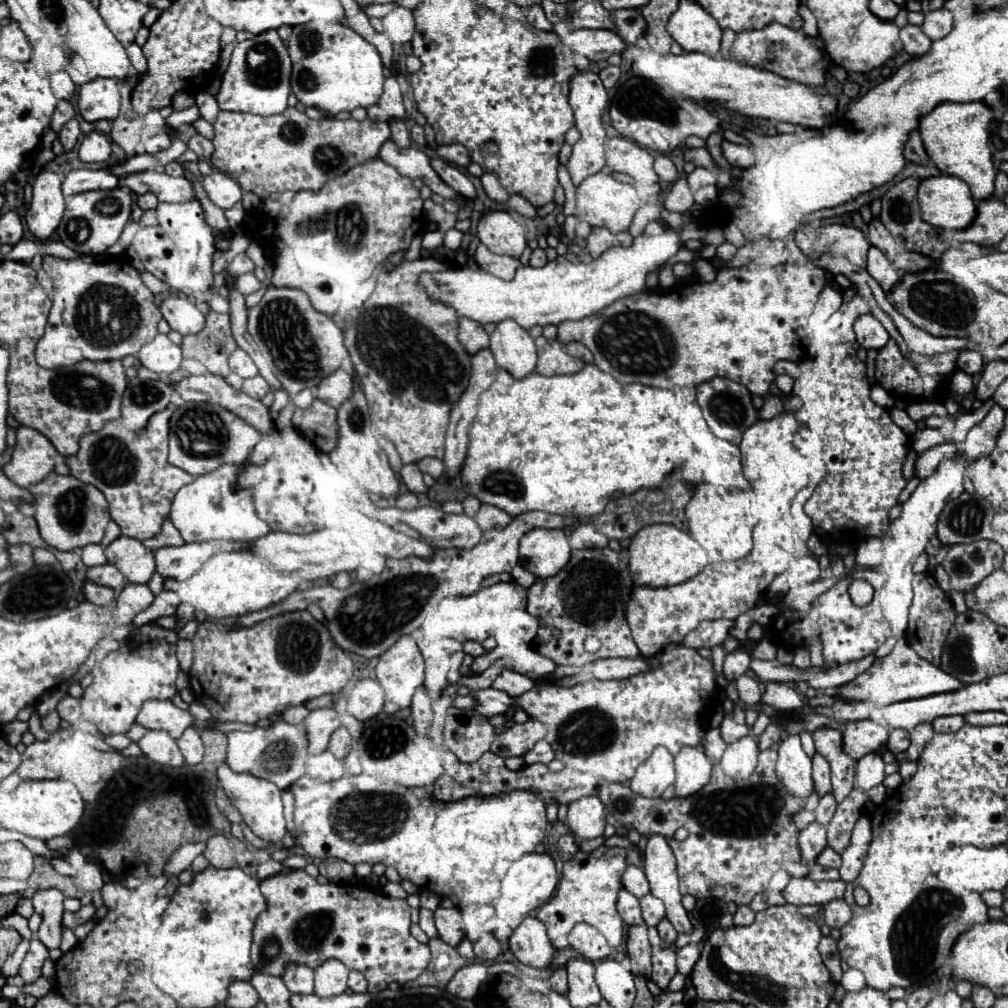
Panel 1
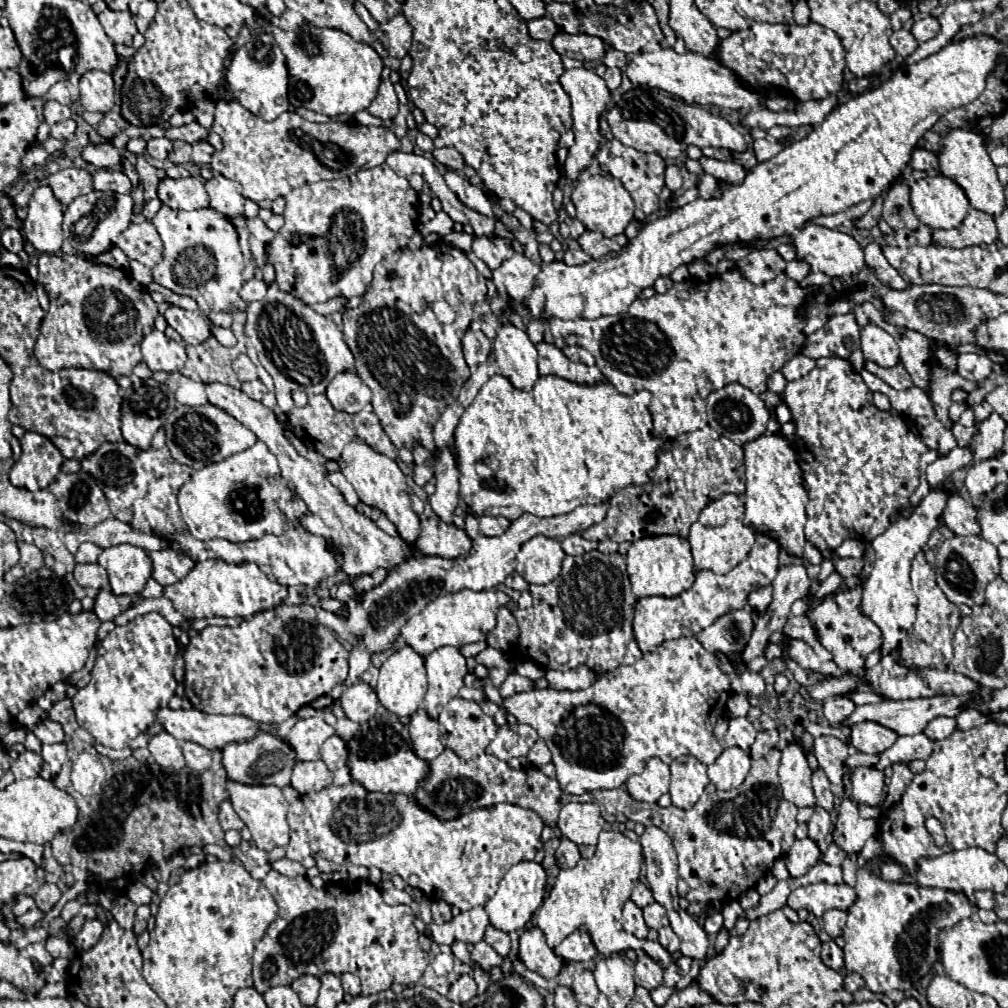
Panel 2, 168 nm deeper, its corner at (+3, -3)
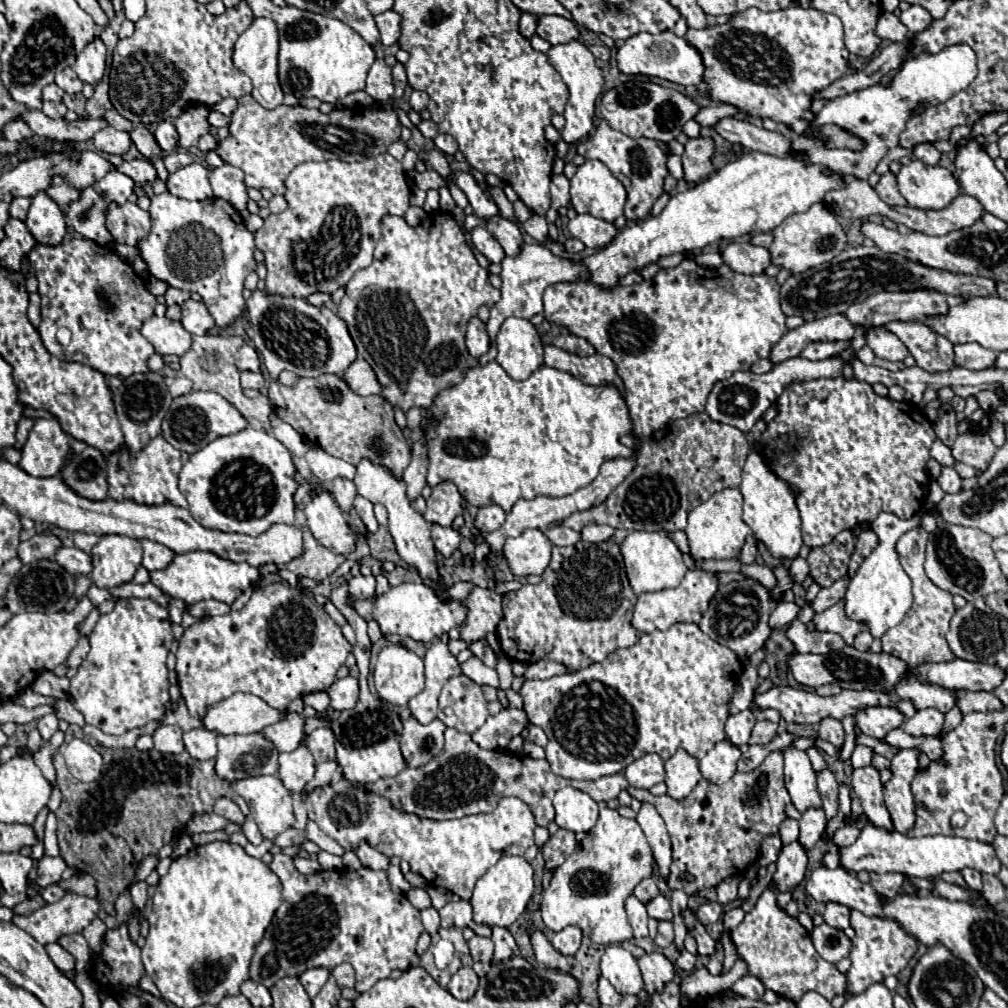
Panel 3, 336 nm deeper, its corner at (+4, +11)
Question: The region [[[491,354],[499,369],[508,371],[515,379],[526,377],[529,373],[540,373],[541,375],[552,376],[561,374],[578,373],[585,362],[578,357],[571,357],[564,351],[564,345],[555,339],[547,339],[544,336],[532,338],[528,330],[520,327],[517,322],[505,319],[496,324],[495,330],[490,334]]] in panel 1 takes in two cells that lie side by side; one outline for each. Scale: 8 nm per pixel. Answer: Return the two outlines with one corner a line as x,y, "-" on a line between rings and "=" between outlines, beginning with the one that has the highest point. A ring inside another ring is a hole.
511,319
496,324
495,330
490,334
488,349
491,350
497,367
508,371
515,379
536,372
538,356
534,338
528,330
=
544,336
534,338
537,350
538,363
536,373
552,376
578,373
585,362
578,357
571,357
564,351
564,345
555,339

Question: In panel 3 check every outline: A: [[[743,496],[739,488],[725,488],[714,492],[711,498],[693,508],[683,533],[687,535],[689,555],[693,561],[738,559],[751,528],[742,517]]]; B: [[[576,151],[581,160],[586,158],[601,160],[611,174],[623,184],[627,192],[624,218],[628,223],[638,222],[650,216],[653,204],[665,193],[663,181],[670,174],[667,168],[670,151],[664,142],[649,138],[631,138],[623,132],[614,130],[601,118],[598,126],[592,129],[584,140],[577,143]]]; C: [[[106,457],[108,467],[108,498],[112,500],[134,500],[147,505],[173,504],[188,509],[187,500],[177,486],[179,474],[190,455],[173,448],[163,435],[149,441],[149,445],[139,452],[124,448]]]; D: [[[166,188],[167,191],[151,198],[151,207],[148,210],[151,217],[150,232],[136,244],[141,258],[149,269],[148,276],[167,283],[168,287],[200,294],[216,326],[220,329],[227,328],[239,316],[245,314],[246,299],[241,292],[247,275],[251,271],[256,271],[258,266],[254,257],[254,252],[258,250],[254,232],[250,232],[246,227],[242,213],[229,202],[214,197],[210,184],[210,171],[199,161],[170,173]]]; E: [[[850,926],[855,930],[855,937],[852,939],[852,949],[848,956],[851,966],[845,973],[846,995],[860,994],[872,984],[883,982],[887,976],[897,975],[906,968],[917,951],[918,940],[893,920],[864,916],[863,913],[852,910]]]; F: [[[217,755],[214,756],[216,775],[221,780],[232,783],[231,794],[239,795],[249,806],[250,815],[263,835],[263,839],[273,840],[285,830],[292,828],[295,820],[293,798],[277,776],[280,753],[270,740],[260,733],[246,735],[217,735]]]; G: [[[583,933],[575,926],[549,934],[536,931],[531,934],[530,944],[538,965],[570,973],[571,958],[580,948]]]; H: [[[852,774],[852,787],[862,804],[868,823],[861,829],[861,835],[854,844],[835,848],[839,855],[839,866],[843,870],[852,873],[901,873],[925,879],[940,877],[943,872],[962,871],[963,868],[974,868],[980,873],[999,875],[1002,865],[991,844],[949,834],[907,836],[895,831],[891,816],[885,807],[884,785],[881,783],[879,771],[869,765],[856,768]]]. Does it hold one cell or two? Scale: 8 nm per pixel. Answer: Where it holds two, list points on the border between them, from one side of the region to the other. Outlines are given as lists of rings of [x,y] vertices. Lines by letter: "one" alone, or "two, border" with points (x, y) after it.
A: one
B: one
C: one
D: two, border (167, 191), (189, 200), (213, 198)
E: one
F: two, border (261, 776), (247, 776), (232, 783)
G: two, border (550, 936), (550, 943), (560, 953), (570, 958)
H: two, border (868, 823), (870, 822), (884, 829), (893, 830)

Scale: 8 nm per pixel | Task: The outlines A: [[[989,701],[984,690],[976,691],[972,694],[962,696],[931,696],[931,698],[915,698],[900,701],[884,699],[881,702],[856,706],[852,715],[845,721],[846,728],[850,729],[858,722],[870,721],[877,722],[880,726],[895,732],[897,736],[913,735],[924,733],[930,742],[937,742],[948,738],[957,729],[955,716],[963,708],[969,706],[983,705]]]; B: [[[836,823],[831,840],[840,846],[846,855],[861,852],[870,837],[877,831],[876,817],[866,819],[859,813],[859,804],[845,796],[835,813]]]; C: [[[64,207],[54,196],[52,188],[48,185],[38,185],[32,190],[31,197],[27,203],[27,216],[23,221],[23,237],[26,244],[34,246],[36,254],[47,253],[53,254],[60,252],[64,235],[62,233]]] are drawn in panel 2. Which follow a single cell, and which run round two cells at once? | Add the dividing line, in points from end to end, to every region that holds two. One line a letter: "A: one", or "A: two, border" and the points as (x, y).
A: two, border (954, 718), (951, 716), (934, 717), (924, 727), (923, 732)
B: one
C: one

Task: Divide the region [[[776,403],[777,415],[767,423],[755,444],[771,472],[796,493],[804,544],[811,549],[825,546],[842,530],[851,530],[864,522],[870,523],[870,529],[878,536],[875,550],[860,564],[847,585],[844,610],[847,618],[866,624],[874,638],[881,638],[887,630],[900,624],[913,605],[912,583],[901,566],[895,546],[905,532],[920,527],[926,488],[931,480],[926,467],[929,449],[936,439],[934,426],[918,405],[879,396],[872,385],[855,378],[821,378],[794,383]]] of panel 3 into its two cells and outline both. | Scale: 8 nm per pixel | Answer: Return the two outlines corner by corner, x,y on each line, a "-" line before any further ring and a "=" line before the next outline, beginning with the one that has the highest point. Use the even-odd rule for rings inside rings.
843,377
821,378
791,384
789,388
784,390
783,395
776,400
776,403
777,415
767,423
765,430
761,432
755,444
771,472
787,482
793,493
796,493
796,504
802,520
802,539
806,546
810,546
812,549
830,544
831,540
838,536
842,530
851,530
864,522
871,524
880,512
889,512
902,519
908,519
923,512
923,505
927,498
926,488
931,480
926,473
927,461
930,459
929,449
936,439
936,435
932,422
927,419
918,405
904,399
898,401
890,397
879,396
873,391
872,385
857,381
855,378
845,380
=
880,512
871,523
870,529
878,536
878,545
850,579
844,597
844,610
847,618
866,624
874,638
881,638
887,630
900,624
913,605
912,583
901,566
895,546
905,532
920,527
922,515
923,512
920,512
911,518
902,519
889,512

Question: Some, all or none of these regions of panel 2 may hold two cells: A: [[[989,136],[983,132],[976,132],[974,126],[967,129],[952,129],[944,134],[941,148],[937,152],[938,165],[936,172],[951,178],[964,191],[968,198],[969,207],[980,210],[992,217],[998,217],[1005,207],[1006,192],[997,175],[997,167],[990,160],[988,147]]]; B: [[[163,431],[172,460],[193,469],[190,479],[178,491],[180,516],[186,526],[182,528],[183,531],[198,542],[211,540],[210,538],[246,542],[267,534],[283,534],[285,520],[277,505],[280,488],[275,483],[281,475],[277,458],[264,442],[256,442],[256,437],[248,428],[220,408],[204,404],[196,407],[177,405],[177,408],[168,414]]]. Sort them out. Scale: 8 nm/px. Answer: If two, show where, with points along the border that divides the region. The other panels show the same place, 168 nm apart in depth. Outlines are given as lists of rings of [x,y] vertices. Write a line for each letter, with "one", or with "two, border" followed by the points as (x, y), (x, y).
A: one
B: two, border (256, 442), (245, 449), (232, 453), (222, 460), (193, 469)

